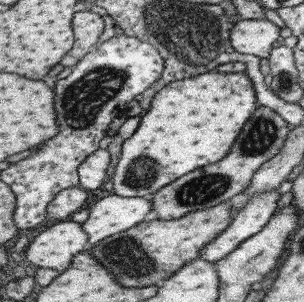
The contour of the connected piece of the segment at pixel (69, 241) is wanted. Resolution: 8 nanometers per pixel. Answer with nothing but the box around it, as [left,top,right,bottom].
[24,219,91,271]

